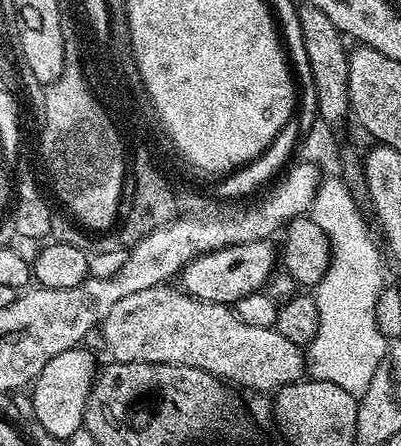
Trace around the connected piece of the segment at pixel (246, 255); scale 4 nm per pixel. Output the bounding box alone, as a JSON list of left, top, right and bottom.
[181,240,276,305]

